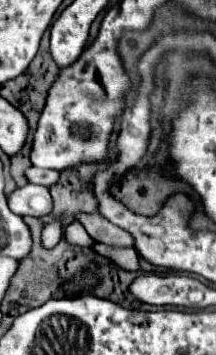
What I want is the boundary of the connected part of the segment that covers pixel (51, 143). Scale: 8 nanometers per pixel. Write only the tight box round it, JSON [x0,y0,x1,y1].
[31,61,113,171]

